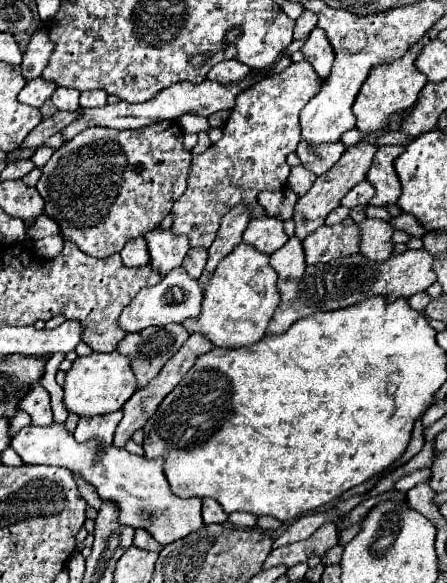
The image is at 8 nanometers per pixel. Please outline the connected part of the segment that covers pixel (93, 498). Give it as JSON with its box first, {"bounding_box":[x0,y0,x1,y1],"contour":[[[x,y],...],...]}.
{"bounding_box":[72,473,102,511],"contour":[[[72,473],[72,477],[74,477],[74,481],[76,481],[76,485],[78,485],[78,491],[80,491],[80,497],[90,505],[90,507],[94,507],[96,511],[100,509],[100,505],[102,505],[102,499],[96,495],[96,491],[94,491],[94,487],[86,487],[84,485],[84,479],[82,477],[78,477],[76,473]]]}

